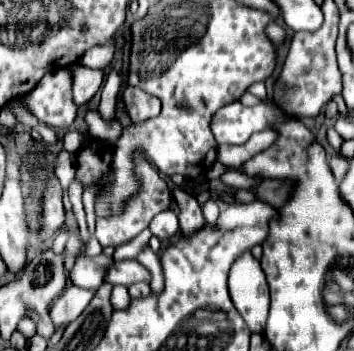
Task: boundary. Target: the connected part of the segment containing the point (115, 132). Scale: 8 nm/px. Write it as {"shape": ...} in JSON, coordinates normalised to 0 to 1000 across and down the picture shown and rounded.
{"shape":[[[246,313],[240,319],[240,348],[251,359],[251,382],[280,393],[285,405],[297,410],[325,410],[347,376],[347,359],[331,336],[314,336],[314,342],[297,342],[280,313]]]}

